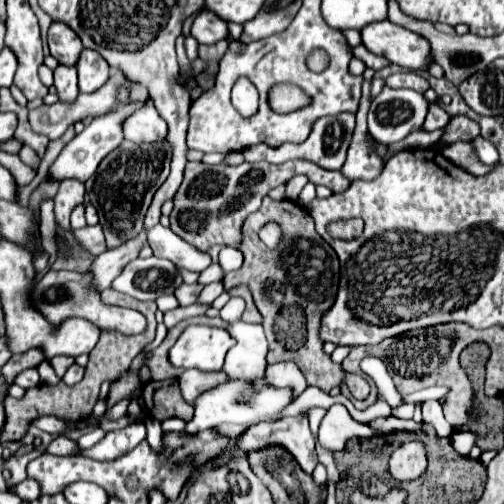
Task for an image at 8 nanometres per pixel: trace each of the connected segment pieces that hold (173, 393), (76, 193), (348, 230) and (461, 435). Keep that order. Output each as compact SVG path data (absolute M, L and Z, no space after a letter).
M151 380L144 384L142 398L146 404L146 412L158 420L178 416L188 422L194 414L194 408L183 399L179 387L174 388L174 386L176 386L176 380L168 380L168 382Z
M64 180L60 182L58 194L54 196L54 212L56 212L56 220L60 222L60 226L68 228L70 226L70 212L76 204L84 202L84 184L76 182L76 180Z
M357 218L344 222L333 222L327 227L329 234L335 238L351 240L359 237L360 220Z
M454 432L451 436L453 448L462 456L467 456L475 446L476 434L473 432Z

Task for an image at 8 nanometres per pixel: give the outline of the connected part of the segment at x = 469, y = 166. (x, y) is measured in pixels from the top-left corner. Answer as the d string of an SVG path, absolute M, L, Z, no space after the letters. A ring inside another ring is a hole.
M454 142L454 144L442 146L440 152L444 154L444 158L452 160L454 164L466 168L468 172L472 172L472 174L476 174L476 176L478 176L478 174L486 174L486 172L490 170L490 166L478 164L478 160L474 158L474 152L472 152L470 144L466 144L466 142Z

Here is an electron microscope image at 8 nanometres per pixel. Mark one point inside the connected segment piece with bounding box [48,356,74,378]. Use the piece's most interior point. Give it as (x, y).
(60, 363)

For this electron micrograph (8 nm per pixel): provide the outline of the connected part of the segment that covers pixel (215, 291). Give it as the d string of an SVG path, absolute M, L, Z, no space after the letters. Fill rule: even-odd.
M218 280L218 282L212 282L212 284L208 284L208 286L204 286L204 290L202 290L202 294L200 294L200 298L198 298L198 302L204 302L204 304L212 304L220 294L224 292L224 288L222 288L222 280Z

